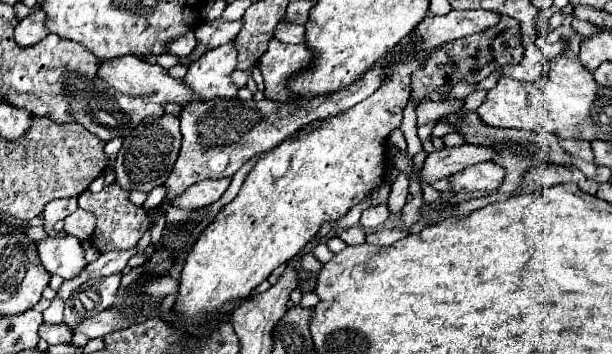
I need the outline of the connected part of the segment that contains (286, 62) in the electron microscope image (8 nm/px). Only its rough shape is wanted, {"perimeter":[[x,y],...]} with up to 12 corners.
{"perimeter":[[271,38],[257,66],[265,96],[285,102],[285,80],[311,60],[307,46]]}

